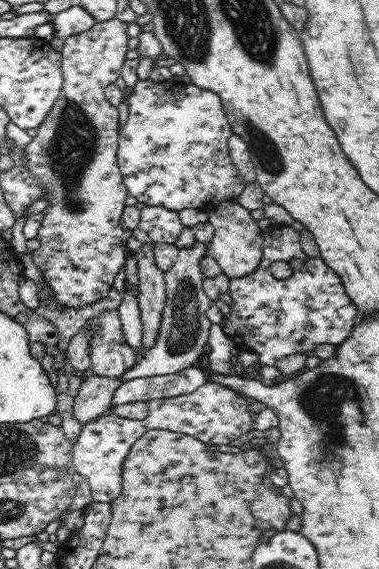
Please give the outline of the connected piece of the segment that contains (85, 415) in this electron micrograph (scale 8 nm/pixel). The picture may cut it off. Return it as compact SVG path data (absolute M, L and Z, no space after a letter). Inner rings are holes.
M83 377L80 391L74 397L73 413L75 418L83 425L102 417L111 408L112 396L124 380L108 377Z

